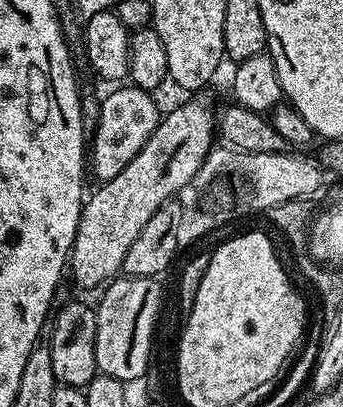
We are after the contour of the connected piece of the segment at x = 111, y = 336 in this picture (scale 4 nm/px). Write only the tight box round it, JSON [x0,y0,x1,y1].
[94,276,162,384]

